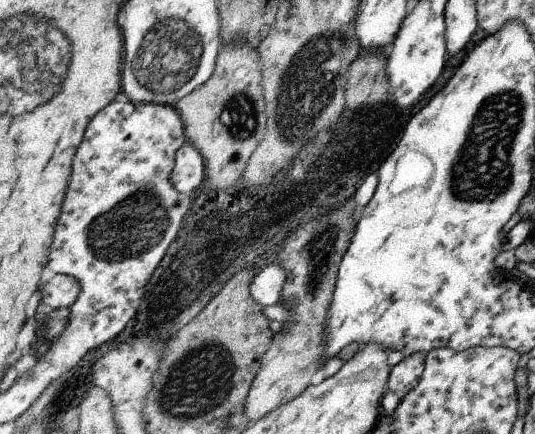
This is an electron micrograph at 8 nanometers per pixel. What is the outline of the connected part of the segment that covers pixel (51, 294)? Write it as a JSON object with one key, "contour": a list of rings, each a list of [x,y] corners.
{"contour":[[[56,274],[41,290],[42,301],[54,310],[72,309],[79,301],[83,288],[77,277],[67,274]]]}

